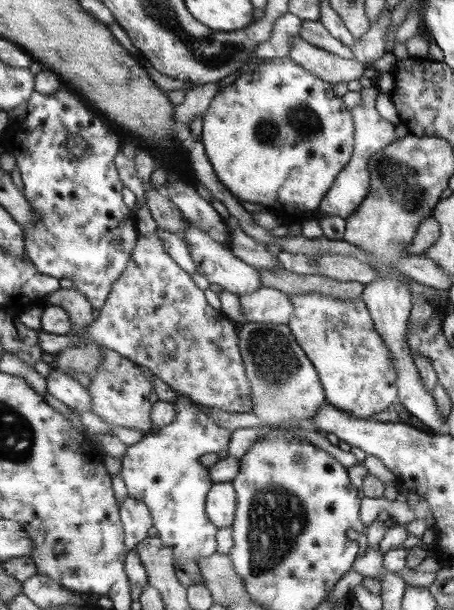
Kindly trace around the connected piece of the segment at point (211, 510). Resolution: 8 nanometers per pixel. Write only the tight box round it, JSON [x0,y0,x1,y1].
[207,482,236,529]

